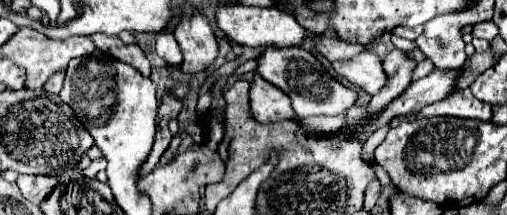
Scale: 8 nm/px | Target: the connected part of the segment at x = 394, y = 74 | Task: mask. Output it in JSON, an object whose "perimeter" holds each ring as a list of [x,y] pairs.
{"perimeter":[[[391,50],[385,60],[383,60],[383,70],[387,74],[387,84],[367,102],[361,106],[351,106],[347,110],[347,118],[359,118],[359,116],[373,116],[379,114],[385,106],[389,106],[395,98],[399,98],[399,94],[403,94],[403,90],[411,84],[411,66],[415,66],[413,60],[409,60],[401,50]]]}

